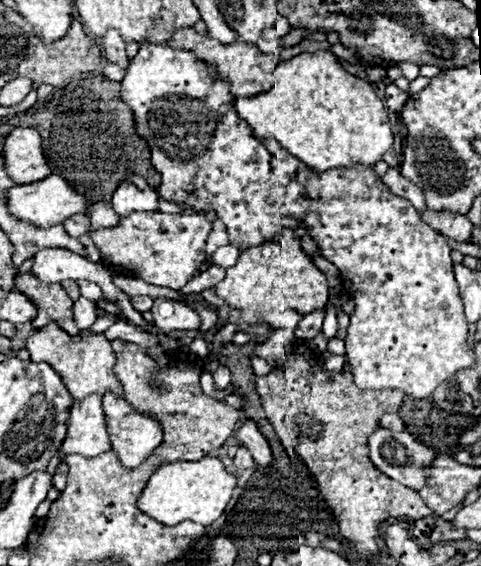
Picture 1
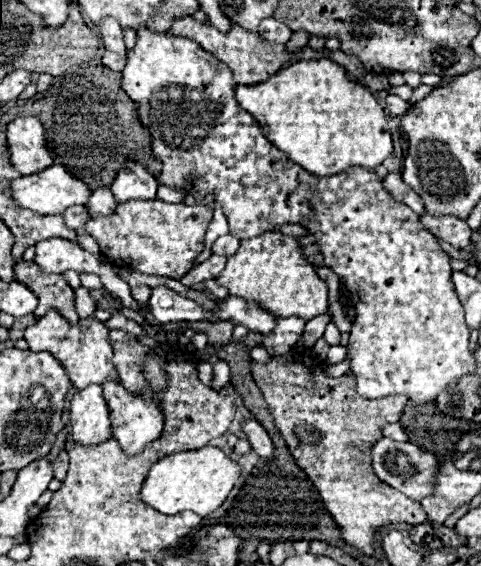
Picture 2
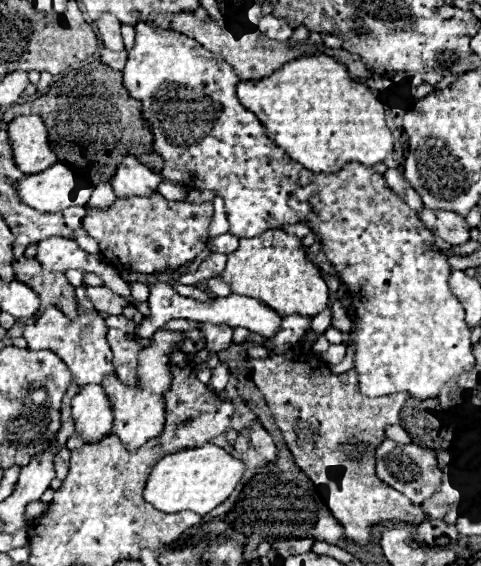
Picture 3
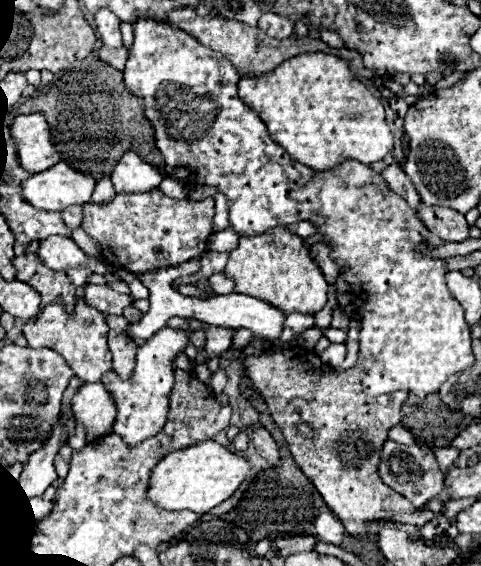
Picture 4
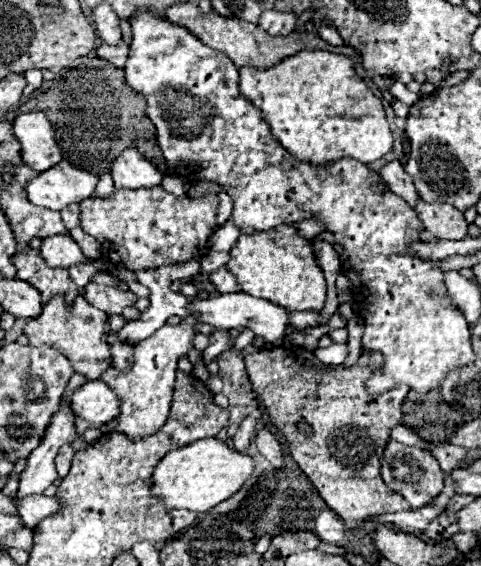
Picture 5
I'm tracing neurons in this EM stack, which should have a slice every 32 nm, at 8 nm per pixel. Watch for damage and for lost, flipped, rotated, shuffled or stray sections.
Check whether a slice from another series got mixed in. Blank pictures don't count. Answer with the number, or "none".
none

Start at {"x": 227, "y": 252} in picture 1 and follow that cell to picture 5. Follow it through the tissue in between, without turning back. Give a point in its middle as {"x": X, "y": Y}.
{"x": 224, "y": 239}

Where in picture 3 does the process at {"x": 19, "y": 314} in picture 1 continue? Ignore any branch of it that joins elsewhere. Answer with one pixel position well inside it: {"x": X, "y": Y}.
{"x": 14, "y": 298}

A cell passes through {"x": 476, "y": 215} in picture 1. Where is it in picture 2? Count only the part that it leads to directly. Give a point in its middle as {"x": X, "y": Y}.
{"x": 476, "y": 218}

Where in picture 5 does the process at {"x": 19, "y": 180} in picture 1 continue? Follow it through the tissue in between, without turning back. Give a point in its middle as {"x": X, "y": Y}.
{"x": 40, "y": 150}

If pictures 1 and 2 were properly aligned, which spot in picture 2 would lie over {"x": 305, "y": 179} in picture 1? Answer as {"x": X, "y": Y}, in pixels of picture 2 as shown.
{"x": 305, "y": 188}

